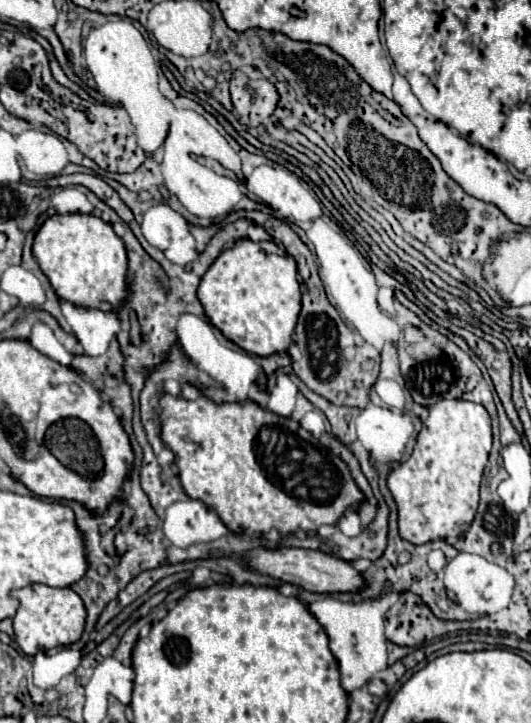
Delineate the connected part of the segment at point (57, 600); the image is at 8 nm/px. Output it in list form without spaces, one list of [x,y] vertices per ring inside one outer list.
[[[31,584],[19,590],[19,608],[13,618],[15,642],[27,656],[35,656],[39,650],[55,646],[69,646],[77,642],[85,628],[85,606],[83,600],[71,588],[51,588],[45,584]]]

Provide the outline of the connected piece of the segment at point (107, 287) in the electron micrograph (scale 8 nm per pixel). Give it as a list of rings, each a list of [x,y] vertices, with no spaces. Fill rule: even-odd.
[[[55,214],[35,234],[33,254],[65,302],[83,308],[99,308],[117,312],[127,298],[127,252],[123,240],[113,232],[111,224],[93,214]]]

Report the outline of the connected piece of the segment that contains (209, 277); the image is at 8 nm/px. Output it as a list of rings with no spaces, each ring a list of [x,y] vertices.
[[[239,240],[211,264],[197,294],[209,322],[245,352],[267,358],[291,346],[301,312],[301,286],[295,260],[275,244]]]

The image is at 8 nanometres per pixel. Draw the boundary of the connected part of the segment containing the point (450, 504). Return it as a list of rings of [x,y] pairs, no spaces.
[[[439,400],[435,406],[429,408],[429,418],[423,422],[421,426],[421,432],[417,436],[417,444],[415,444],[415,450],[411,454],[411,458],[403,464],[399,464],[395,470],[389,472],[387,476],[387,486],[397,502],[397,508],[399,508],[399,534],[401,538],[405,538],[407,542],[411,544],[425,544],[425,542],[433,542],[433,540],[443,540],[443,538],[449,538],[449,536],[461,536],[473,522],[475,518],[475,512],[477,512],[477,506],[479,506],[479,484],[481,484],[481,474],[483,474],[483,468],[487,464],[487,456],[489,456],[491,450],[491,422],[489,422],[489,414],[483,406],[479,404],[473,404],[473,402],[465,402],[465,400]]]

